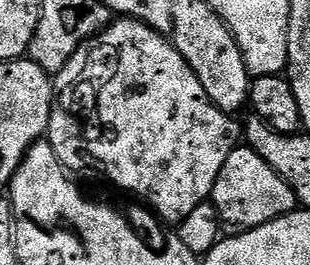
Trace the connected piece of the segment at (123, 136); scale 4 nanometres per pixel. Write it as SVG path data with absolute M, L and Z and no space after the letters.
M115 19L103 30L88 39L80 49L65 63L60 73L54 74L53 88L55 91L55 103L51 106L51 118L45 137L51 146L57 151L57 159L63 164L64 169L74 171L76 174L83 173L86 169L100 169L113 184L119 189L128 189L136 193L143 201L148 201L161 216L167 221L178 223L185 219L193 211L193 207L204 204L210 198L217 175L221 175L221 167L225 167L225 159L237 148L235 141L235 125L230 116L223 114L205 95L205 87L201 87L201 79L181 59L181 55L169 44L156 29L150 29L143 21L134 19Z

